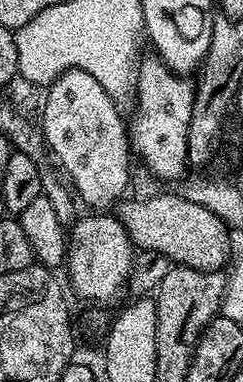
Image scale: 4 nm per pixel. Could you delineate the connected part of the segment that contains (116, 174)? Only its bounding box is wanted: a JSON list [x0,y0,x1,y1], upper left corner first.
[41,69,133,209]

